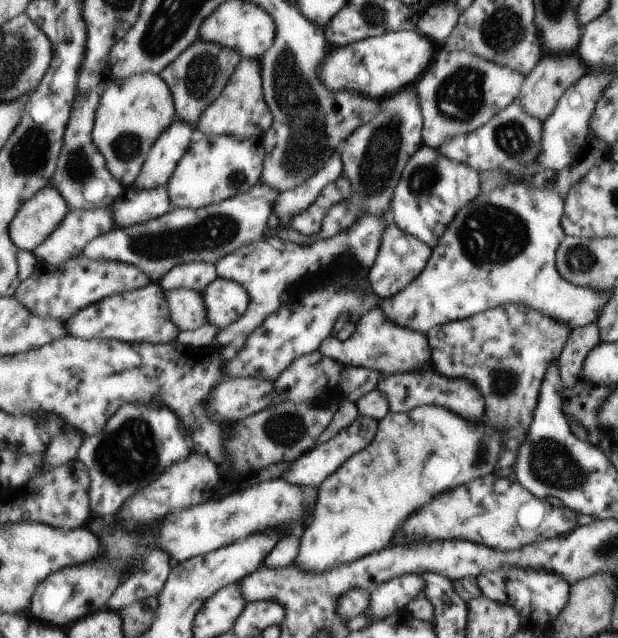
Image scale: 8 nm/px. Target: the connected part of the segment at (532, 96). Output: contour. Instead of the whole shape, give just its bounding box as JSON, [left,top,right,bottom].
[517,53,586,122]

